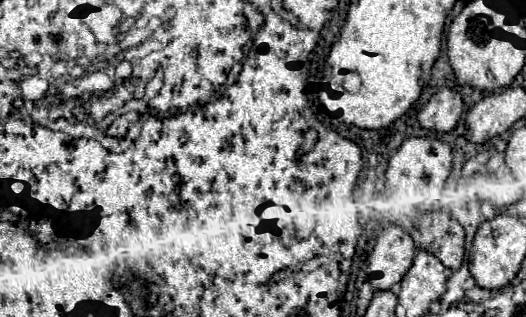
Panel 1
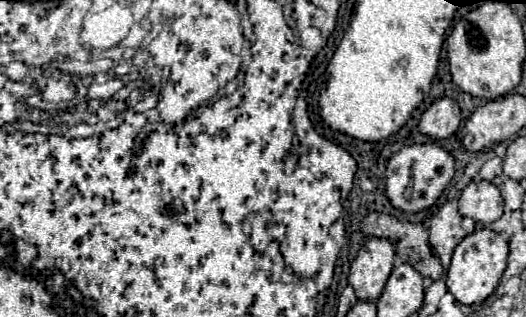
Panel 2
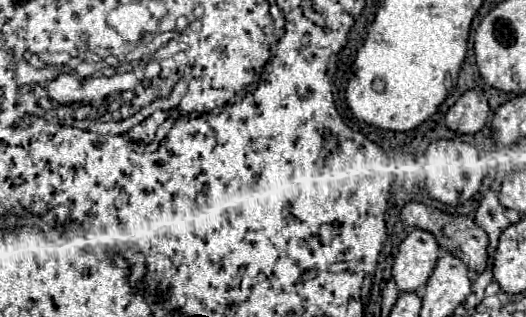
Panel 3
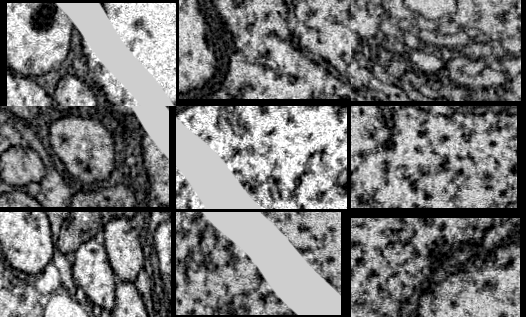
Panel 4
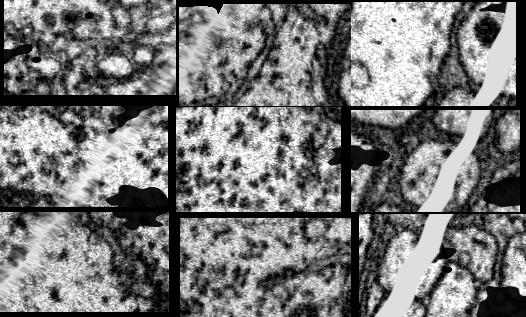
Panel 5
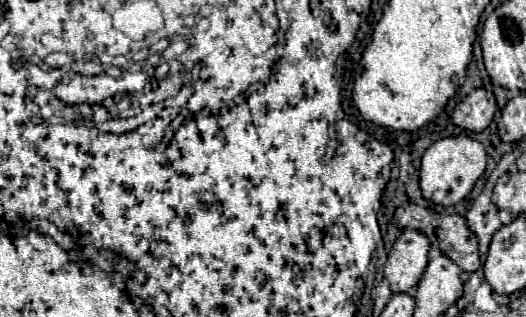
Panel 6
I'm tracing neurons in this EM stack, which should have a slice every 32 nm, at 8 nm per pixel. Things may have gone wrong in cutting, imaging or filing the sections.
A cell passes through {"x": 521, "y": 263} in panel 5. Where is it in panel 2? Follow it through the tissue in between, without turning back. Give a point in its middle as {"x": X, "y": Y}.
{"x": 481, "y": 259}

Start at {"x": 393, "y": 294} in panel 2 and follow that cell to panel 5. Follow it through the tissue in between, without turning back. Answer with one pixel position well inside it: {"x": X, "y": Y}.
{"x": 455, "y": 293}

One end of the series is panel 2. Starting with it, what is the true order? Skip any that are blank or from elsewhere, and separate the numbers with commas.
2, 4, 6, 3, 1, 5

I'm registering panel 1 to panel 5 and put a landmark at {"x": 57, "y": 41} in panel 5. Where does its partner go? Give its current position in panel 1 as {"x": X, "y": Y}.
{"x": 43, "y": 61}

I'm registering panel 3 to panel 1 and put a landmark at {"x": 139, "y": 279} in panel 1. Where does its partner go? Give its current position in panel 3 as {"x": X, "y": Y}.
{"x": 164, "y": 280}

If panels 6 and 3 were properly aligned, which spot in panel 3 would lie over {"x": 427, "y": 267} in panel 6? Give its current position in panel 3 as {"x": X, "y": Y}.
{"x": 434, "y": 266}

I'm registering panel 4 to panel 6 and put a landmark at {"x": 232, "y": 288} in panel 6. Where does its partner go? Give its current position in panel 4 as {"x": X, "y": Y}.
{"x": 317, "y": 263}

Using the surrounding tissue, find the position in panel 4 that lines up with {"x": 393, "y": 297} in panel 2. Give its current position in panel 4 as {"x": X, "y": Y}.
{"x": 101, "y": 274}

